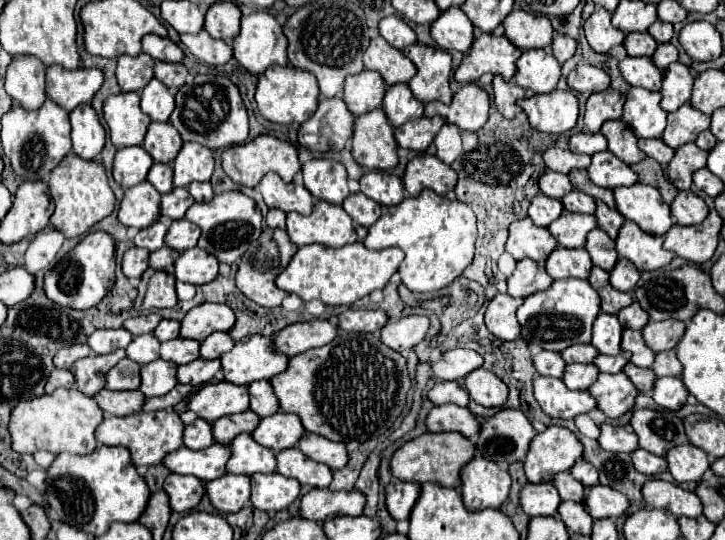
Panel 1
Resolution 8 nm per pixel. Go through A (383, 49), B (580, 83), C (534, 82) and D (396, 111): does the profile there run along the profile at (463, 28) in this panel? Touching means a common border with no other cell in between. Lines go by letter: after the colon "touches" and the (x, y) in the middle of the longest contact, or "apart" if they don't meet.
A: apart
B: apart
C: apart
D: apart

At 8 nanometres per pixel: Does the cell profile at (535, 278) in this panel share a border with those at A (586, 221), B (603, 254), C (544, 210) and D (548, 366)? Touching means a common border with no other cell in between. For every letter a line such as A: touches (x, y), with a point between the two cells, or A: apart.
A: apart
B: apart
C: apart
D: apart

